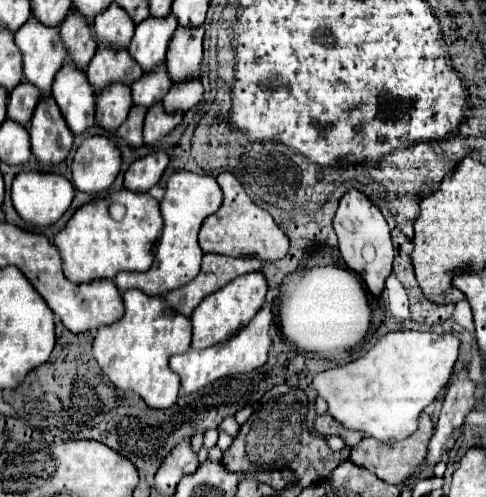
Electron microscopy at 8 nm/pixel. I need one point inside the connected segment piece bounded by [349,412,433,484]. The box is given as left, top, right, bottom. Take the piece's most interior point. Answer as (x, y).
(393, 463)

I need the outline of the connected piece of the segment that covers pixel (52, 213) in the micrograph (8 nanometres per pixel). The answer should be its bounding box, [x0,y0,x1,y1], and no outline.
[11,170,73,226]

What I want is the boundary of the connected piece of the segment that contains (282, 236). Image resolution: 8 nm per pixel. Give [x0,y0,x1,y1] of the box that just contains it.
[199,174,289,262]

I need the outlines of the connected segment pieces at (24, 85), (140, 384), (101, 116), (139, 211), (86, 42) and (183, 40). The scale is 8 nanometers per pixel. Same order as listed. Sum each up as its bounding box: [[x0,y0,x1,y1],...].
[[7,82,39,126],[93,290,191,408],[95,82,133,132],[55,188,163,282],[59,10,97,70],[167,26,203,82]]

